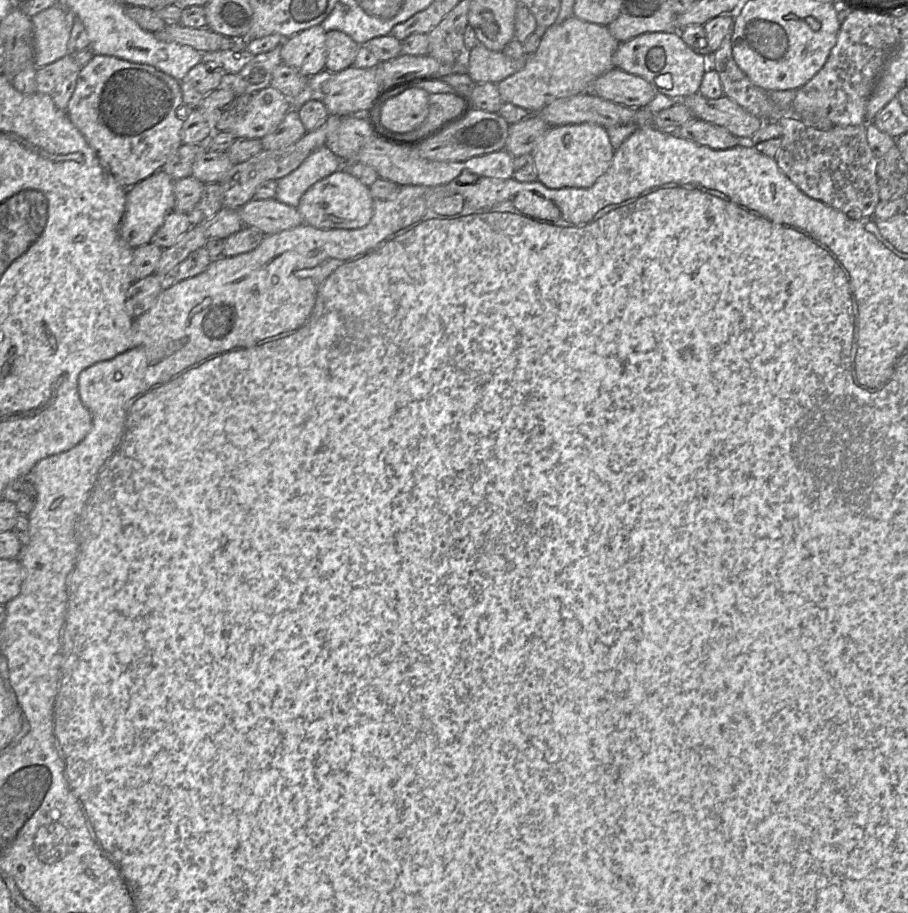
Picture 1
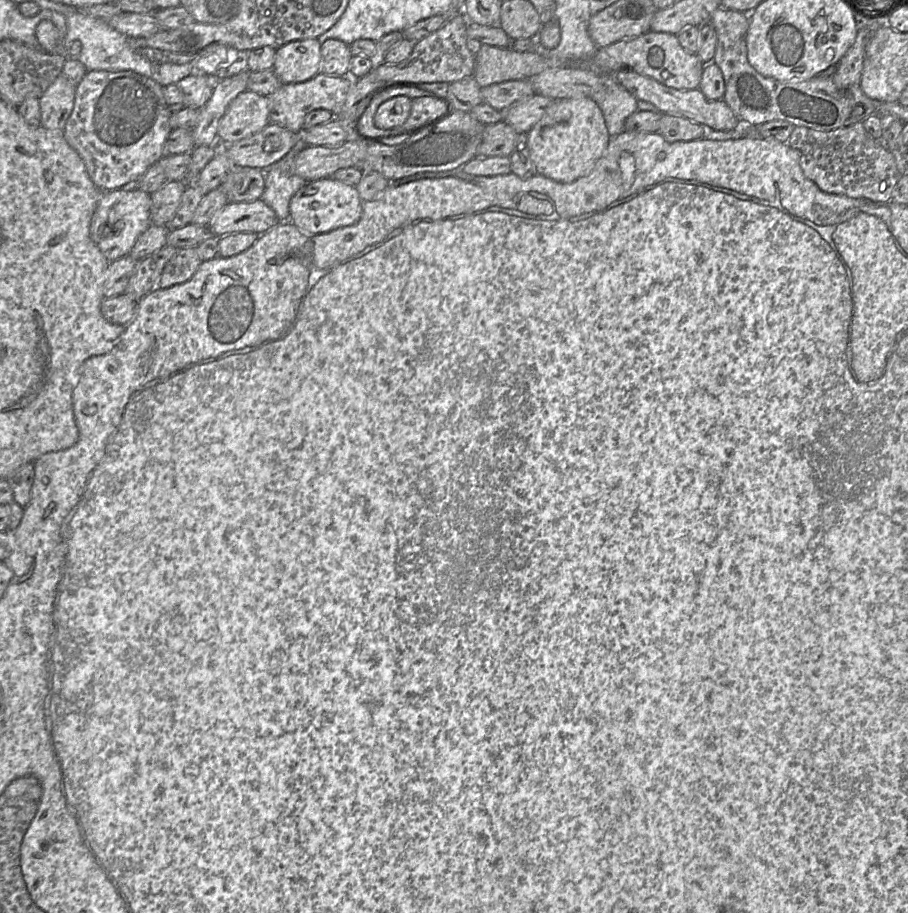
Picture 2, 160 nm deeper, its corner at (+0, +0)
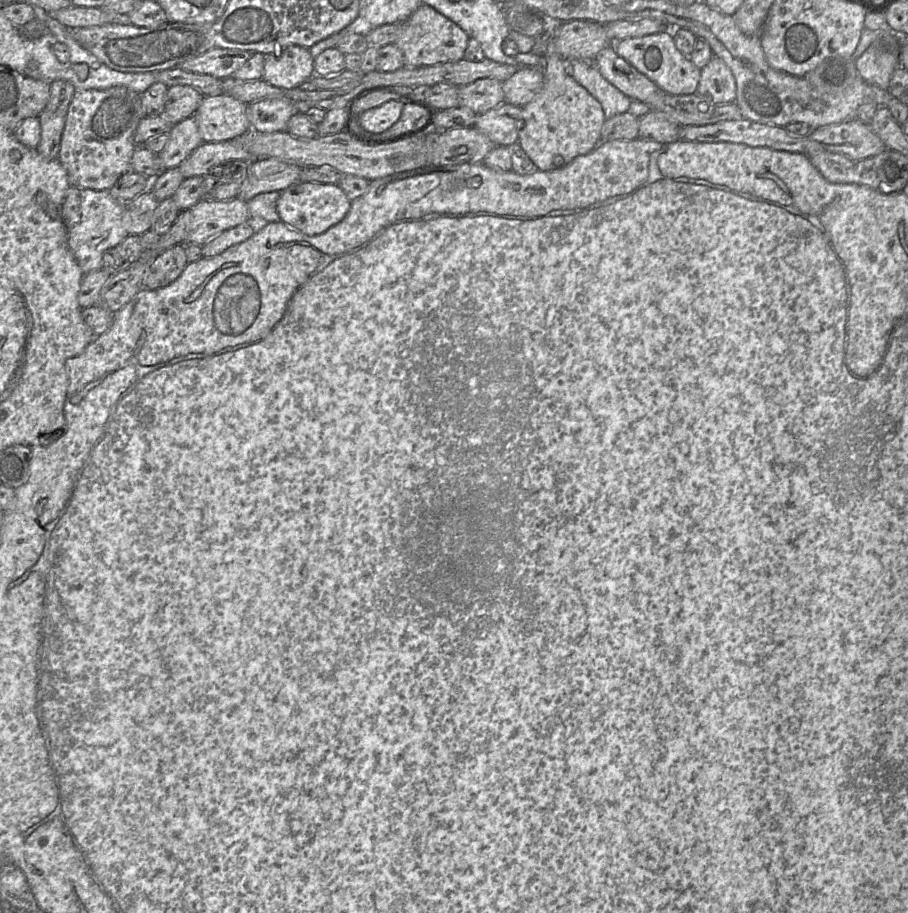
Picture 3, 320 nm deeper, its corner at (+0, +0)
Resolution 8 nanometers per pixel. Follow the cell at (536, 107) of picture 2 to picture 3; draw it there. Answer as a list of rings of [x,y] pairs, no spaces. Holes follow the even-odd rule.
[[[503,103],[477,115],[474,127],[496,146],[510,147],[518,142],[519,131],[523,128],[523,107]]]

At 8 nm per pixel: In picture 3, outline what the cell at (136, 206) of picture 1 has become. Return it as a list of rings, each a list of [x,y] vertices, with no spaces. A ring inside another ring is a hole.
[[[71,186],[62,203],[61,217],[66,228],[69,248],[83,274],[102,268],[104,253],[129,235],[127,205],[115,199],[108,190]]]

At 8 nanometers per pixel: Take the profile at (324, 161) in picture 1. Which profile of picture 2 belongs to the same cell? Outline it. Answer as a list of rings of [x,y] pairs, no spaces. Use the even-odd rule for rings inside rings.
[[[300,143],[280,161],[265,172],[265,189],[260,197],[277,215],[280,222],[287,222],[290,217],[290,201],[295,193],[307,181],[295,173],[295,158],[302,147],[315,146]]]

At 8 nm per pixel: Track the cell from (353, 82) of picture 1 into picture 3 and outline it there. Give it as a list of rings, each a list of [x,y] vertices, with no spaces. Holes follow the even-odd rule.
[[[263,99],[247,106],[247,116],[254,131],[274,133],[286,131],[289,119],[299,111],[289,101]]]

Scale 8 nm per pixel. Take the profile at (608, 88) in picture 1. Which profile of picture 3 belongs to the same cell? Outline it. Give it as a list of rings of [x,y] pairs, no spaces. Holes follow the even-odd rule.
[[[520,67],[515,74],[503,82],[504,103],[523,107],[542,90],[543,84],[544,75],[541,69]]]

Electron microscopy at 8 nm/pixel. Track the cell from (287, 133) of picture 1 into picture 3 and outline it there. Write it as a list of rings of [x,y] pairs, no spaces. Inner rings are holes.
[[[235,139],[222,142],[202,142],[180,163],[178,168],[184,178],[205,176],[214,167],[230,160],[250,162],[253,158]]]

